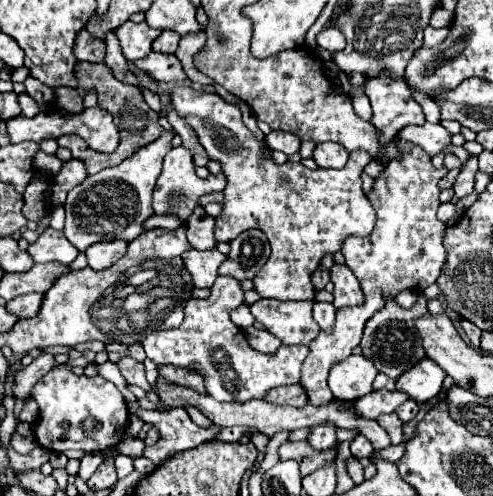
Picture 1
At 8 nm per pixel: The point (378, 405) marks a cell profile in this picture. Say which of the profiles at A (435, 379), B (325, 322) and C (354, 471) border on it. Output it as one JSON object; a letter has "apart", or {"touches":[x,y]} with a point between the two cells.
{"A":{"touches":[403,392]},"B":"apart","C":"apart"}

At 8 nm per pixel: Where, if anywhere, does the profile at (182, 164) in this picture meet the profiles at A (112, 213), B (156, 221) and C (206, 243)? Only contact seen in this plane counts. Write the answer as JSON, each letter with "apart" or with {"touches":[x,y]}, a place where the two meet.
{"A":{"touches":[158,178]},"B":{"touches":[170,214]},"C":{"touches":[191,213]}}

